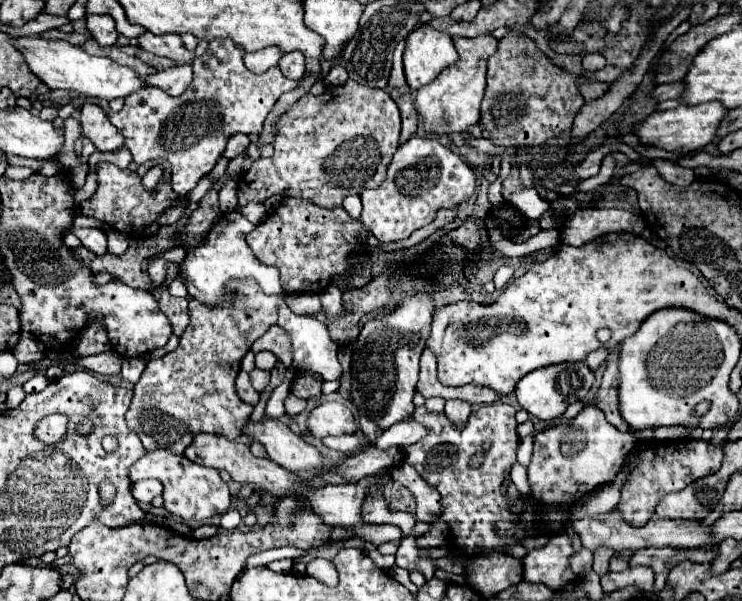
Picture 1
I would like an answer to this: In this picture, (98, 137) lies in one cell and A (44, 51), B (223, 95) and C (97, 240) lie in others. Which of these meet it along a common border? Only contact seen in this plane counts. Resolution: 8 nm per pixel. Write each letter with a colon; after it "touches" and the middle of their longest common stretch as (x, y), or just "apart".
A: touches (93, 100)
B: touches (116, 128)
C: apart

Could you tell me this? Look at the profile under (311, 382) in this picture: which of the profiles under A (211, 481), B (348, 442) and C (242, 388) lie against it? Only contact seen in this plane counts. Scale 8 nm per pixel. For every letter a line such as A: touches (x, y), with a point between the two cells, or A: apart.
A: apart
B: apart
C: apart

